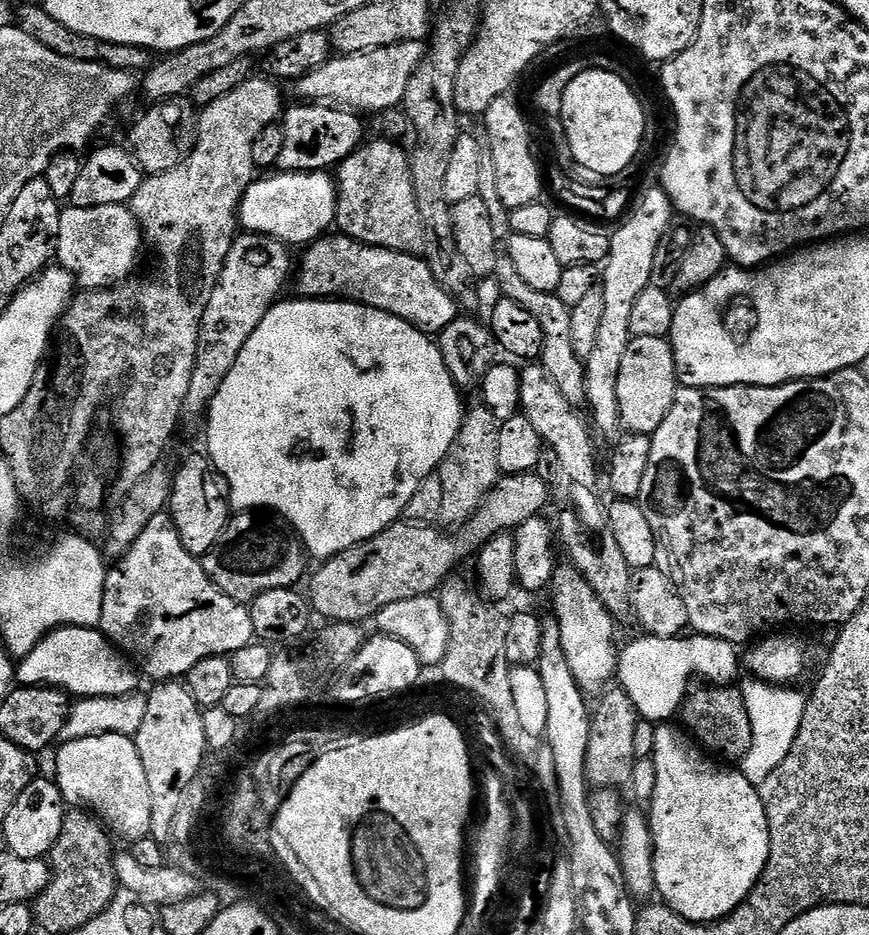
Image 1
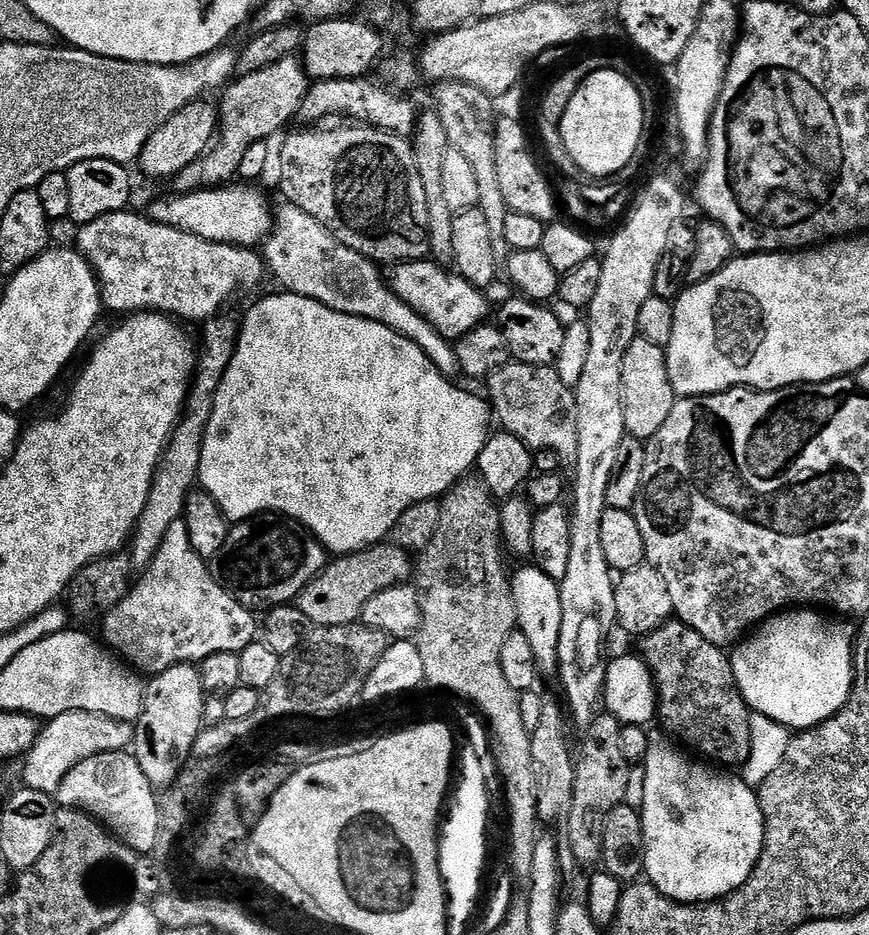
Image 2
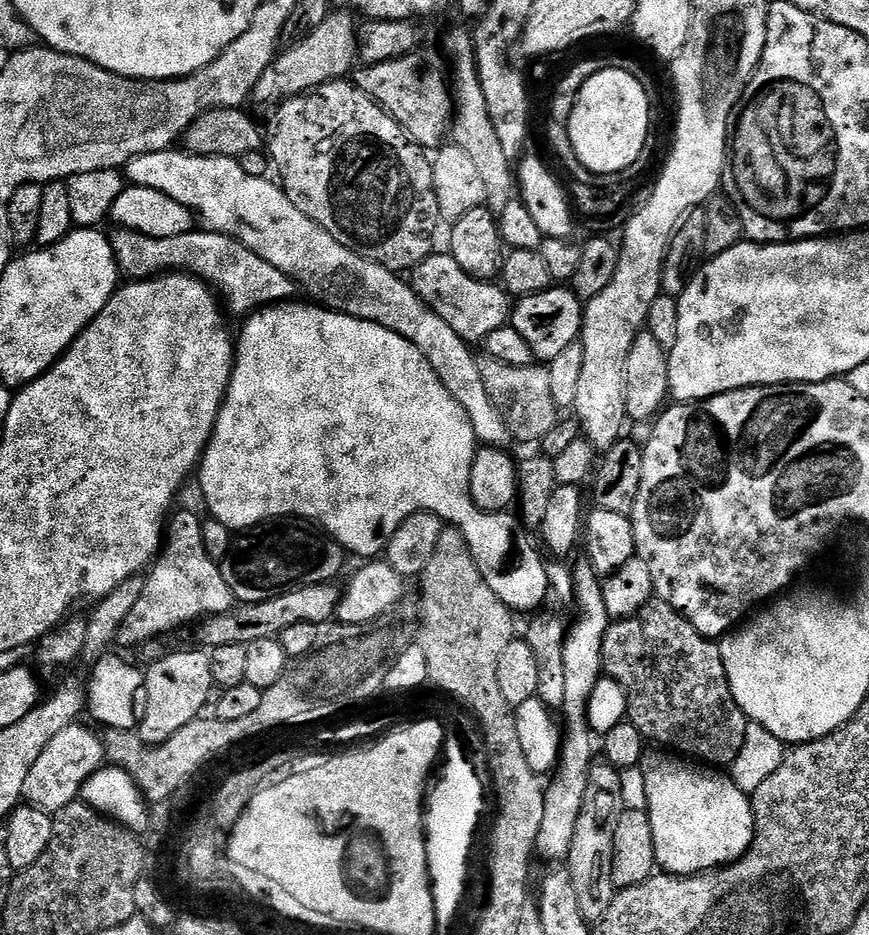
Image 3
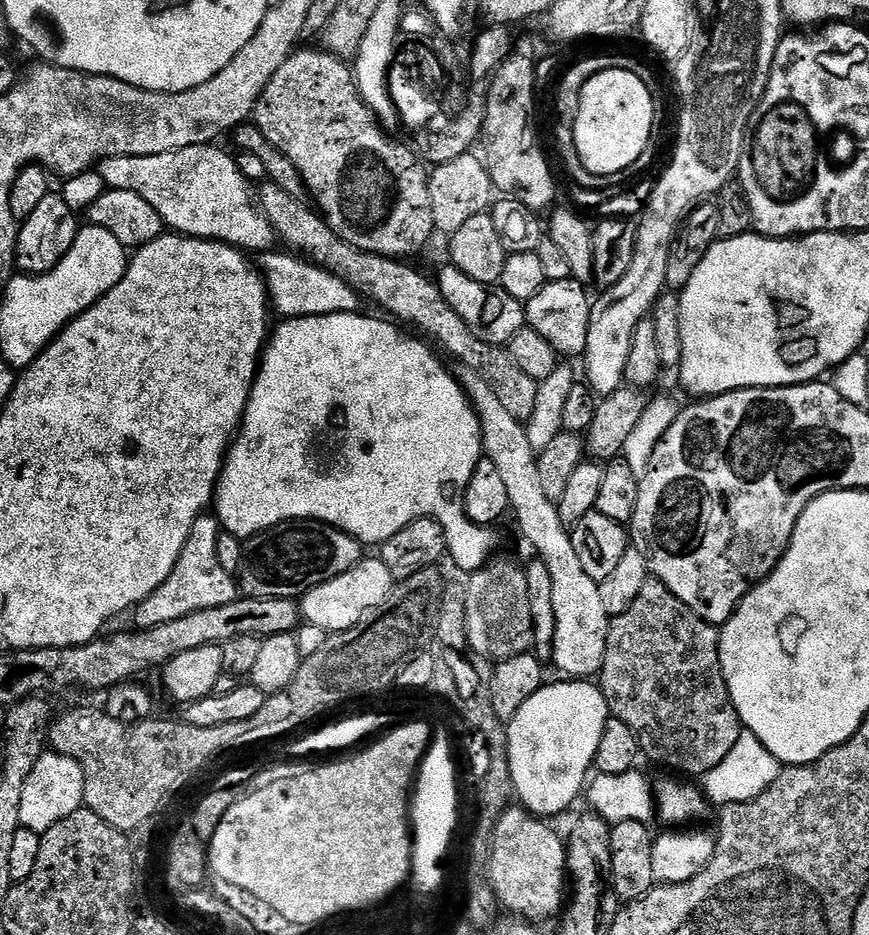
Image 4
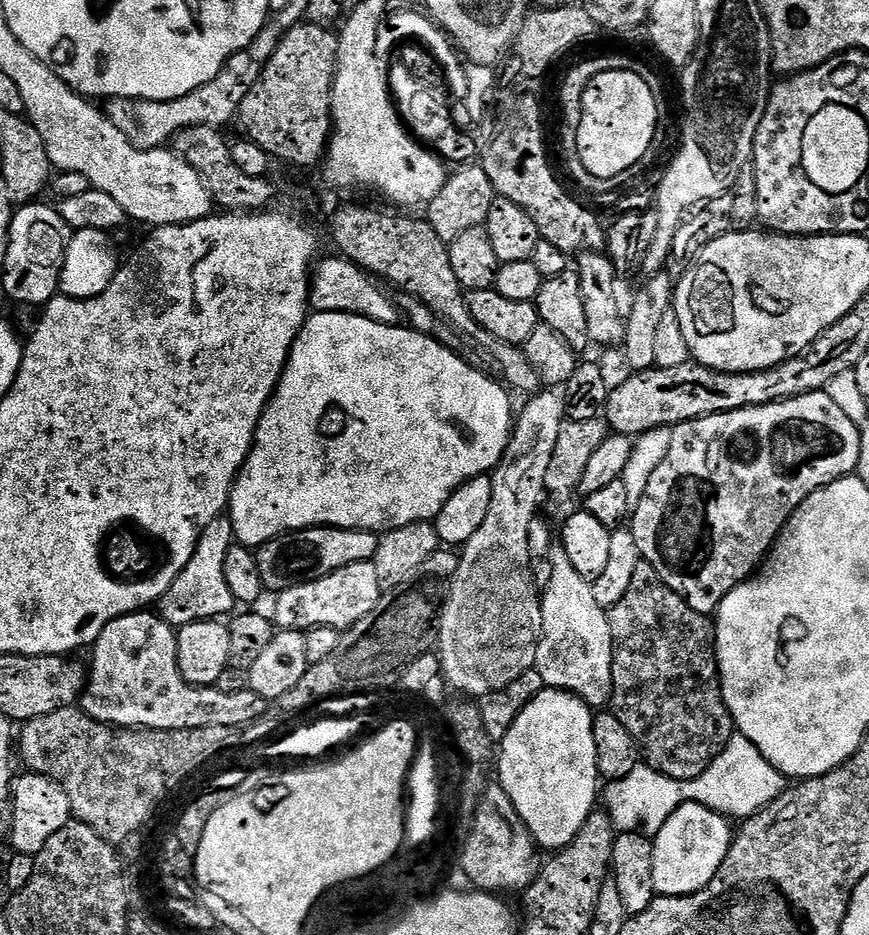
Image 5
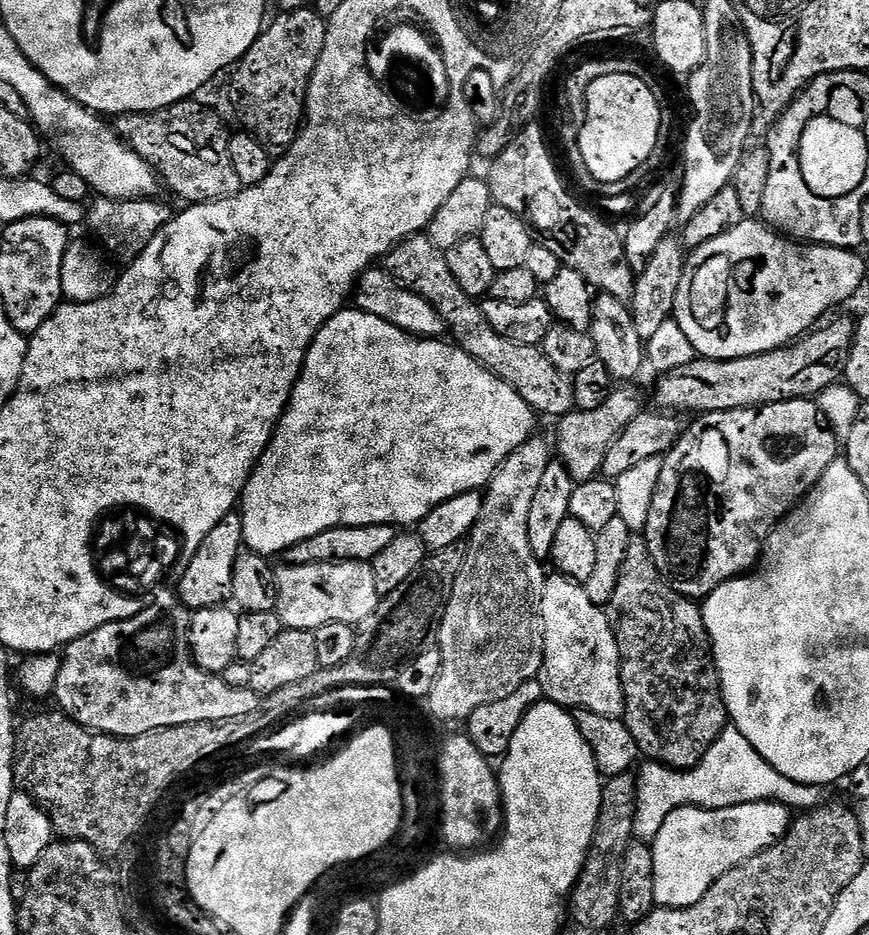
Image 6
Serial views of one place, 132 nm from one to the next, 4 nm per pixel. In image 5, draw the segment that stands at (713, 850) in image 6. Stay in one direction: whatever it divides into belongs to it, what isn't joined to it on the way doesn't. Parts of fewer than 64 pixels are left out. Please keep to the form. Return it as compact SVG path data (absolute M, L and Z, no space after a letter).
M687 803L662 826L654 838L654 886L662 896L689 896L702 890L718 874L718 866L732 845L734 828L725 817L705 804Z

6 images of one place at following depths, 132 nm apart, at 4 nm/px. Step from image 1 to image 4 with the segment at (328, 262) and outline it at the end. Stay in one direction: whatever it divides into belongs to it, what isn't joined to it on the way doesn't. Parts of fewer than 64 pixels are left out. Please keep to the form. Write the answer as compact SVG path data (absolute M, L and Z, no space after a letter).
M451 262L445 263L445 268L438 275L438 283L442 298L450 302L450 310L454 310L454 314L458 314L458 318L462 318L473 334L482 338L482 342L507 346L510 338L526 327L524 304L518 298L510 298L499 284L474 282L474 278L462 274L462 270L455 268Z

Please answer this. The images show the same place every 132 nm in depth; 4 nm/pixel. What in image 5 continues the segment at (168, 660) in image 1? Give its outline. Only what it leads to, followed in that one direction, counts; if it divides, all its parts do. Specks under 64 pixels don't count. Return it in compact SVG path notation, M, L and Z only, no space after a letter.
M227 515L219 516L217 520L210 522L210 526L206 526L206 530L202 530L196 543L194 558L190 558L186 570L182 570L182 574L174 578L174 586L170 586L170 590L166 590L166 594L160 599L158 615L166 623L179 630L190 622L227 617L237 607L236 599L230 594L230 586L226 586L226 554L230 554L235 540L232 522Z

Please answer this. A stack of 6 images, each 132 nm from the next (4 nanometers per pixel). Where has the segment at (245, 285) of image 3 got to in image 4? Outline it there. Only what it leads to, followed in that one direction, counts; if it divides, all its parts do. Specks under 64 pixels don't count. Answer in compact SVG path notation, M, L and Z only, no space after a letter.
M269 250L259 253L258 267L268 288L268 298L277 317L293 320L326 314L360 312L361 293L352 288L337 272L321 268L311 260L291 250L276 252Z

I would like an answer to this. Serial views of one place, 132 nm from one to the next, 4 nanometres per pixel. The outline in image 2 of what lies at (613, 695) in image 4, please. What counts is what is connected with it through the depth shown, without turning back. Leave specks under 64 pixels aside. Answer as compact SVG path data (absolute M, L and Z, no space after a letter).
M675 618L643 637L639 644L639 655L656 681L658 720L664 723L663 731L713 765L743 766L750 758L753 713L740 693L729 653Z

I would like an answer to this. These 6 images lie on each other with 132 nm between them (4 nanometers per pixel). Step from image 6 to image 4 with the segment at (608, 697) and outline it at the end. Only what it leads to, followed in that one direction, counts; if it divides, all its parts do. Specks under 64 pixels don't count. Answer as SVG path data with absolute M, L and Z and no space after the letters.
M456 364L454 375L464 393L468 396L468 401L472 403L472 409L476 412L476 417L480 423L480 437L484 443L483 455L498 469L506 490L510 494L508 503L511 515L516 515L516 524L520 527L520 532L536 547L535 555L546 562L547 569L550 570L550 579L554 582L554 650L552 651L551 663L556 664L560 672L565 672L568 678L592 678L599 673L604 655L606 654L606 638L608 637L608 625L610 617L606 614L606 609L602 606L602 594L598 581L590 578L586 574L586 569L582 567L582 562L578 554L574 551L574 542L569 525L562 522L562 518L556 509L557 501L546 498L546 493L542 487L542 481L538 479L538 466L536 457L538 453L530 446L530 438L525 421L513 418L506 410L505 404L494 394L494 389L486 383L474 370L470 370L464 364Z

